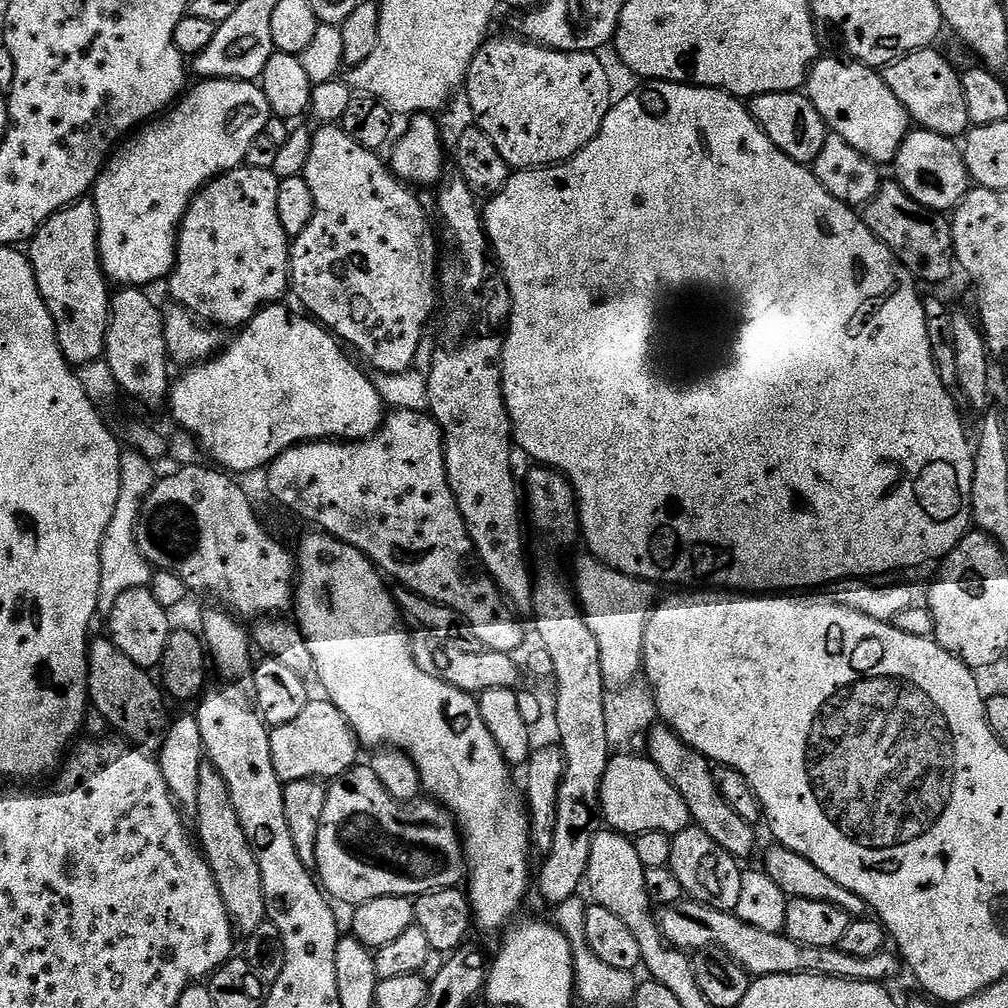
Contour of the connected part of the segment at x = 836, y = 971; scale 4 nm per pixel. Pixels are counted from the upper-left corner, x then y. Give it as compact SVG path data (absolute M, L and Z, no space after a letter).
M681 902L665 907L664 913L659 913L660 929L664 939L668 941L673 948L687 950L695 954L702 948L720 948L730 958L734 958L744 969L748 971L749 976L759 978L761 976L777 976L778 974L810 974L811 976L825 976L826 978L838 978L839 980L849 980L850 982L866 982L867 984L879 984L889 982L902 972L902 960L895 951L885 950L870 958L854 958L852 954L846 954L840 947L819 948L818 946L802 946L794 942L786 934L775 932L766 934L764 930L758 930L746 922L742 922L731 912L719 912L713 908L708 908L705 904L695 902Z

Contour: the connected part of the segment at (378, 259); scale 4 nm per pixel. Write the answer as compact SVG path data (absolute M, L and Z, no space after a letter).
M324 122L319 125L320 129L315 129L312 132L312 145L310 146L310 158L306 158L306 166L303 170L304 181L306 182L306 186L310 186L310 194L314 198L314 214L310 218L310 222L306 226L306 230L302 230L302 234L298 234L291 241L290 247L292 250L292 274L290 277L290 292L291 295L296 295L298 299L300 299L299 307L303 309L307 315L311 316L313 320L324 325L325 328L328 329L329 332L332 333L333 336L339 338L349 349L357 348L358 351L361 352L362 355L365 356L366 359L369 360L370 363L373 364L374 367L378 368L377 371L380 372L407 372L409 369L413 367L412 364L416 360L416 355L420 352L420 343L424 340L424 327L428 324L428 319L432 316L432 311L437 311L438 308L438 236L436 240L436 236L432 233L432 224L428 221L428 216L424 213L424 208L420 205L420 200L415 196L413 189L409 187L409 185L405 184L404 181L399 180L394 173L392 173L391 167L387 163L384 164L379 160L377 153L370 148L362 147L358 142L354 142L354 138L350 138L350 134L346 134L344 129L340 127L339 123L336 122Z

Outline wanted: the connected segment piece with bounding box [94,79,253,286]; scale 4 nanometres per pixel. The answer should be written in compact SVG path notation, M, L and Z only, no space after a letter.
M205 79L200 85L187 94L181 95L178 103L167 109L163 114L155 117L151 122L145 123L139 130L133 131L108 157L105 165L100 170L100 177L96 180L94 189L94 203L98 214L98 226L100 227L100 264L104 267L105 277L116 286L148 286L155 280L163 281L172 272L176 265L176 234L180 231L180 224L184 221L184 214L190 202L196 197L197 192L203 189L205 184L221 176L223 172L229 172L242 164L242 141L244 132L251 133L252 128L252 88L247 80L210 80Z

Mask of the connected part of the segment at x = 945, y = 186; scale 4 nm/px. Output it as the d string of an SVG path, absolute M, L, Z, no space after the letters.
M917 127L909 131L896 155L895 168L895 179L904 187L906 194L935 212L951 213L964 201L970 187L961 145L953 137L925 128Z

